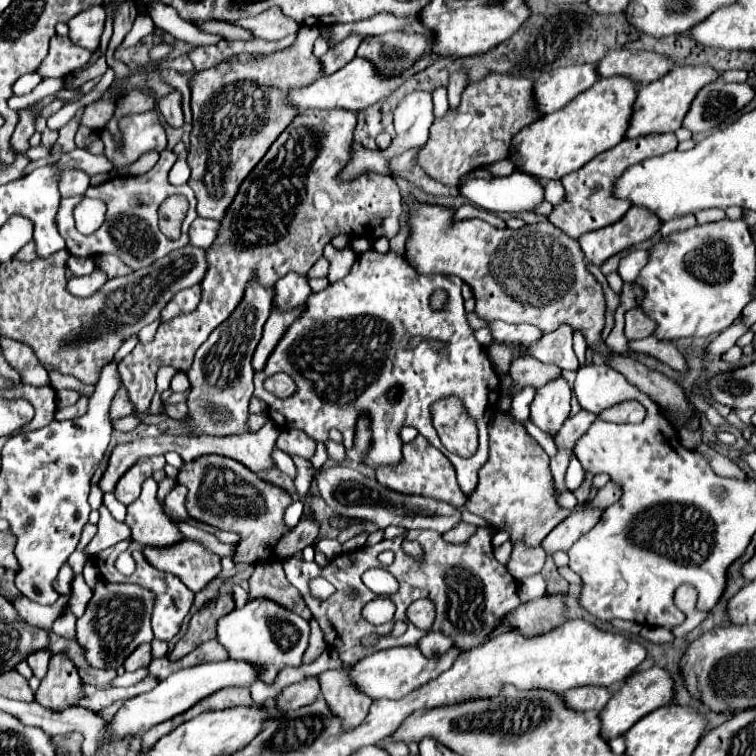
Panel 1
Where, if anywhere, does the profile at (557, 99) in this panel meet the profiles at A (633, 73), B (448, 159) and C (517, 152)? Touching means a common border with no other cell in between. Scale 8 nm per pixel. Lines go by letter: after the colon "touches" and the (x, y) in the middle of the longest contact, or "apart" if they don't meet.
A: touches (596, 71)
B: touches (532, 101)
C: touches (570, 101)

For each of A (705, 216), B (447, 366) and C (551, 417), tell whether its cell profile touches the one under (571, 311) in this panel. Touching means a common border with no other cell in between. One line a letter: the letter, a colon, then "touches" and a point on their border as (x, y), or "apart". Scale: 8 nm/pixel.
A: apart
B: touches (431, 273)
C: apart

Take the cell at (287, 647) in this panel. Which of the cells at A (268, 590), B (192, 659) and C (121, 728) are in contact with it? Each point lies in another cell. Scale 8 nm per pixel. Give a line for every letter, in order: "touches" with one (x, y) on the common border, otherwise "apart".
A: touches (282, 606)
B: touches (223, 647)
C: touches (247, 663)

